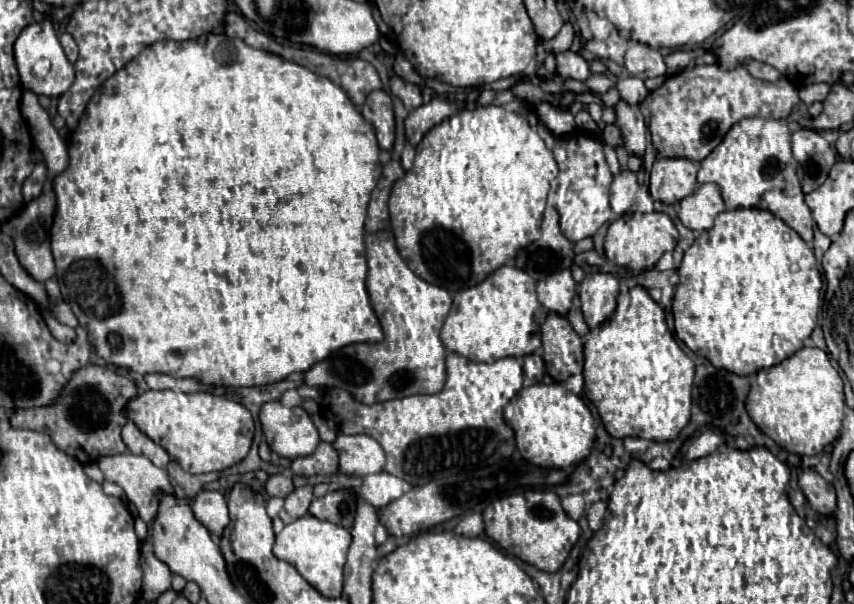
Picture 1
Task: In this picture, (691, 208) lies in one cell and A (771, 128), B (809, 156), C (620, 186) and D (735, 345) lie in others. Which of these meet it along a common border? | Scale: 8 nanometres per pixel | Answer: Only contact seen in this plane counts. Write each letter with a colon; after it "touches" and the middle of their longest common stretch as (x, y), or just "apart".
A: touches (718, 190)
B: apart
C: apart
D: touches (713, 222)

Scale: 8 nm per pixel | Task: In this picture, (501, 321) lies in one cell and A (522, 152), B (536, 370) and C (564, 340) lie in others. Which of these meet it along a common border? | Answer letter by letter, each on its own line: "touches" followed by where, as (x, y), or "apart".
A: touches (483, 280)
B: touches (530, 353)
C: touches (540, 331)

